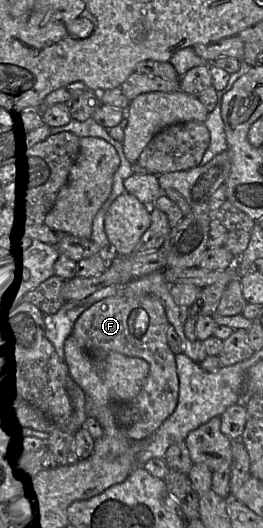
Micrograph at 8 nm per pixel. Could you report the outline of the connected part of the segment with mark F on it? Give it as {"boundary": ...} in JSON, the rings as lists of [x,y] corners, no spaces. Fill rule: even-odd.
{"boundary":[[[155,295],[104,298],[82,314],[74,325],[72,335],[90,355],[118,352],[141,358],[149,364],[149,375],[138,395],[128,403],[112,407],[118,424],[130,440],[142,440],[154,433],[177,407],[179,378],[175,355],[166,337],[170,326],[165,308]]]}

